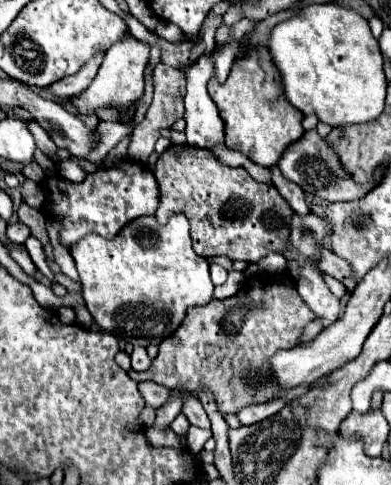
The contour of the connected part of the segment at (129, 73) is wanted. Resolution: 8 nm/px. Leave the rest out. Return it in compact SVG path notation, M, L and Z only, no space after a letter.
M125 37L123 41L113 43L113 47L107 49L107 55L99 67L99 73L89 85L89 89L85 89L85 93L81 93L77 99L71 99L71 103L79 109L79 113L89 115L97 107L111 107L111 105L125 107L131 101L137 101L143 95L143 71L147 63L149 63L149 43L147 41Z

